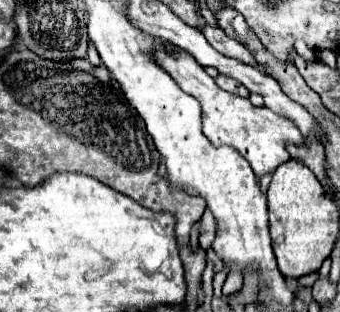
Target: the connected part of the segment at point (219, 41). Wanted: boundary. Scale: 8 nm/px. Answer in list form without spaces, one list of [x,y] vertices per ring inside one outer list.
[[[204,25],[202,33],[204,33],[204,37],[208,39],[208,43],[210,43],[218,53],[222,53],[222,55],[226,55],[226,57],[240,59],[240,61],[244,61],[244,63],[250,63],[252,67],[258,67],[258,69],[264,73],[264,67],[258,65],[258,63],[254,63],[254,57],[252,57],[252,55],[250,55],[238,41],[230,39],[220,27]]]

